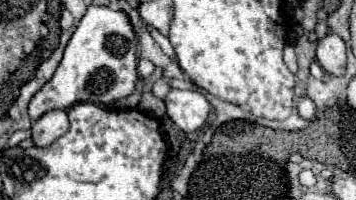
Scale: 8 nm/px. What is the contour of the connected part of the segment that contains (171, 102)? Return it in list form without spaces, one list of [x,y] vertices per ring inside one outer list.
[[[171,89],[169,95],[165,97],[165,105],[171,121],[187,133],[199,131],[205,125],[211,111],[209,101],[199,91]]]

